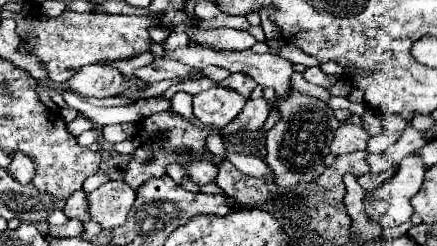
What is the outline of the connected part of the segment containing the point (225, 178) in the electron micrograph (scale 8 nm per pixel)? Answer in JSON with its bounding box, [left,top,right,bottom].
[215,160,269,210]

